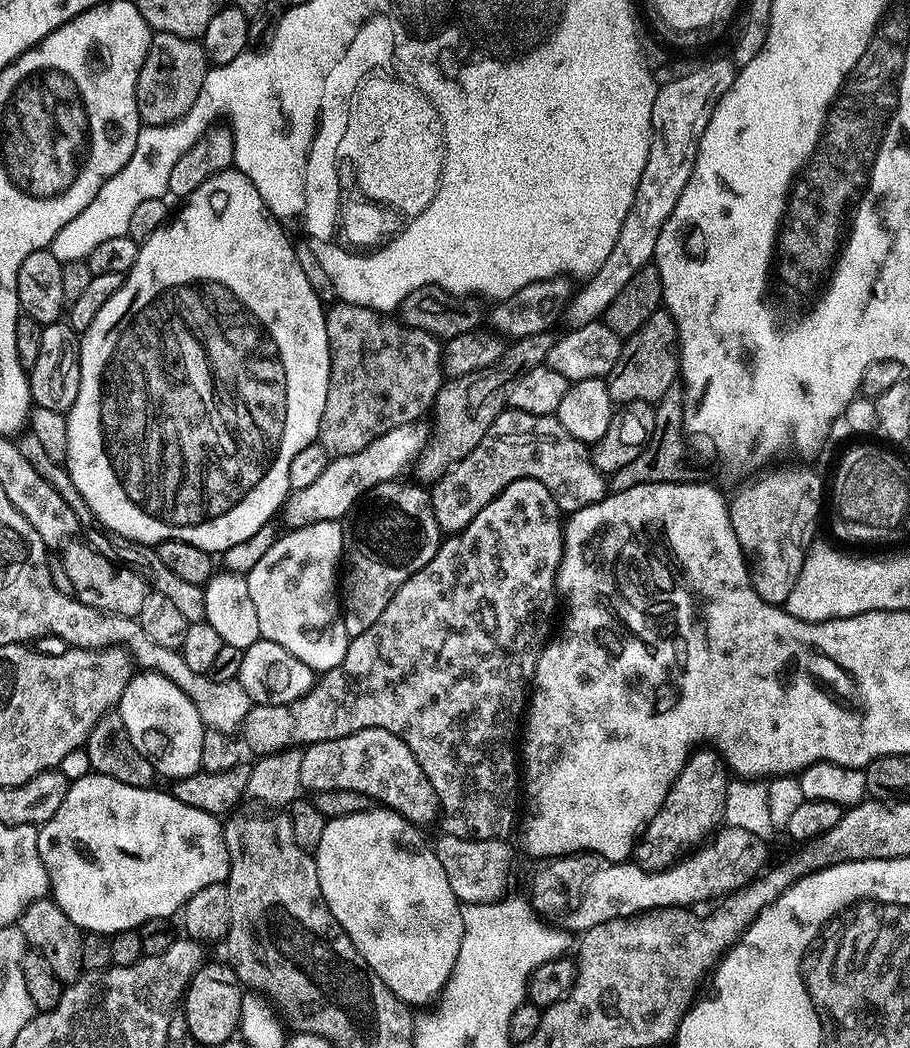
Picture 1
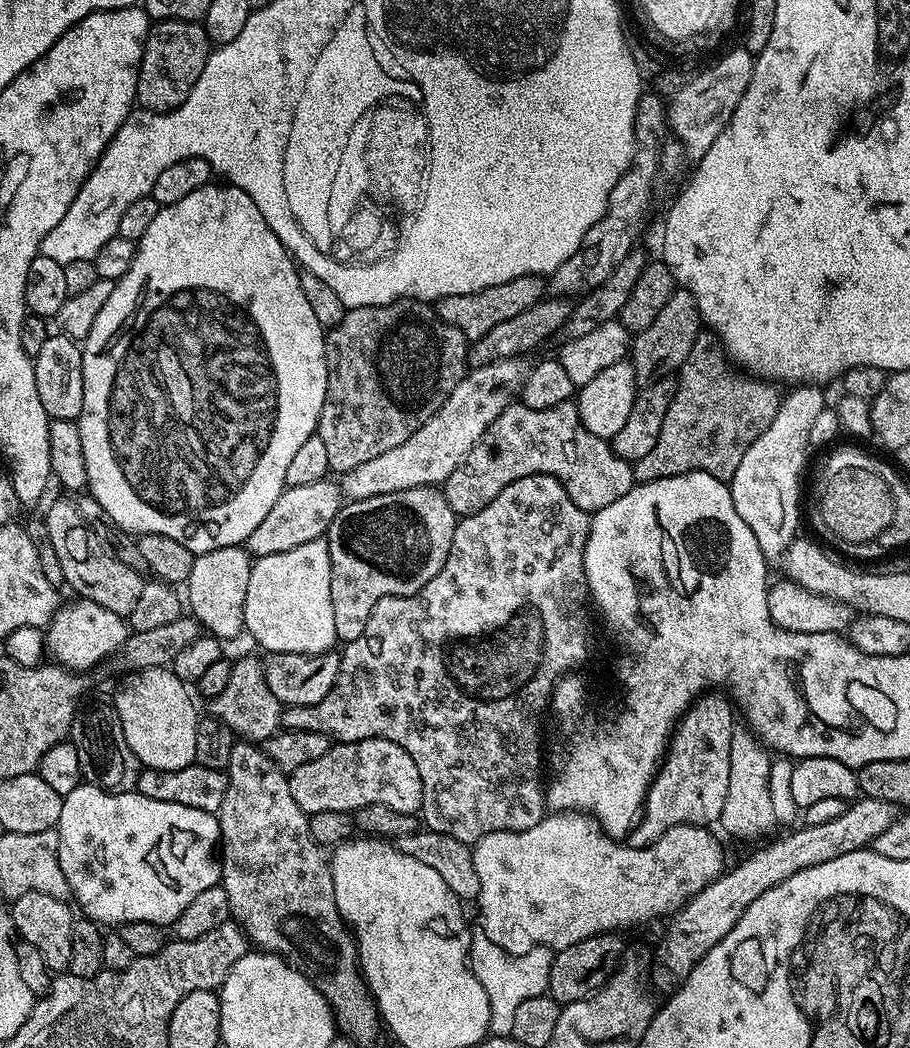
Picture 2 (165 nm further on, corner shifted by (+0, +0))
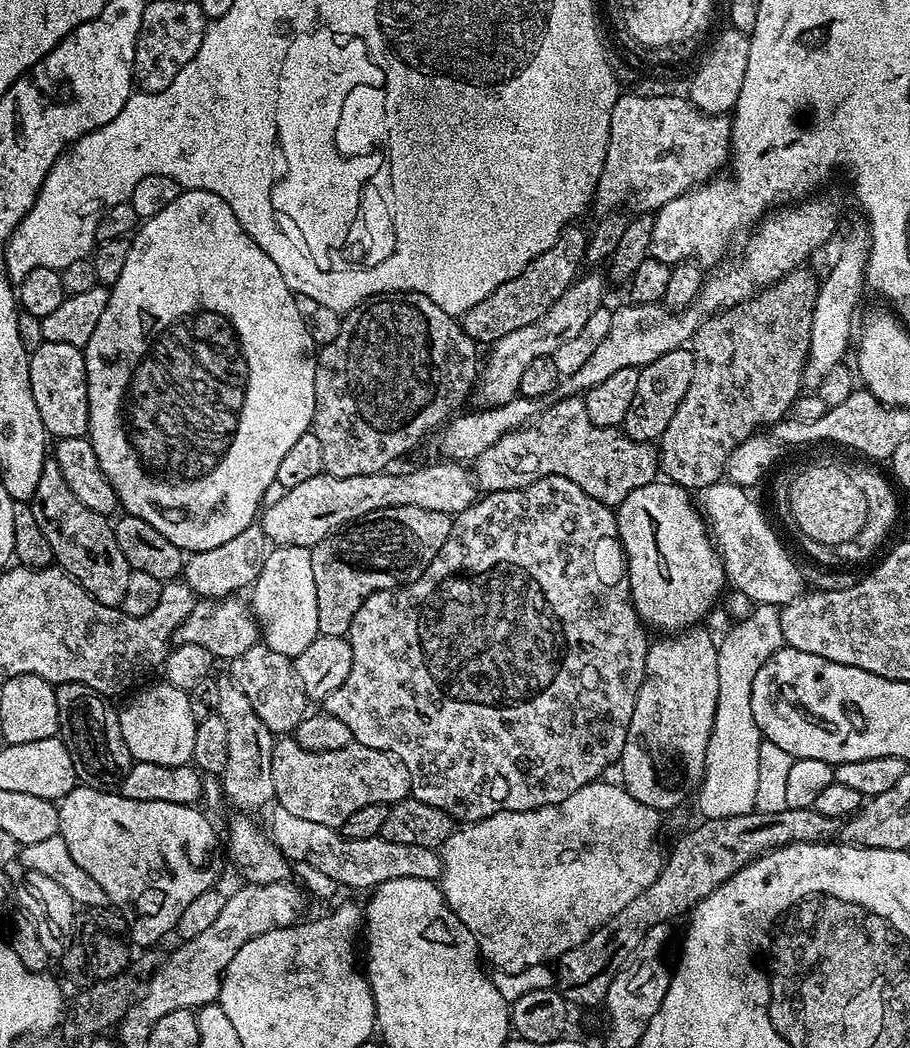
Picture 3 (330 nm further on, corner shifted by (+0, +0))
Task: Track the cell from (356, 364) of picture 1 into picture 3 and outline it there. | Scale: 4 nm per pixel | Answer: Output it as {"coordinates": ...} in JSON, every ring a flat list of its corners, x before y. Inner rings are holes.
{"coordinates":[[421,292,385,294,360,304,357,308,350,309,340,321,338,338,334,338,334,342,323,345,319,349,316,362,316,377,314,378,316,405,310,430,322,445,324,472,338,478,354,478,358,474,374,474,385,471,399,456,406,455,435,424,440,426,445,423,446,417,449,415,449,413,447,414,448,404,450,407,456,408,467,394,469,397,470,391,478,379,476,351,478,351,478,345,464,333,463,323,457,317,448,314,446,310,434,306,434,302,430,302,430,298,426,298]]}

